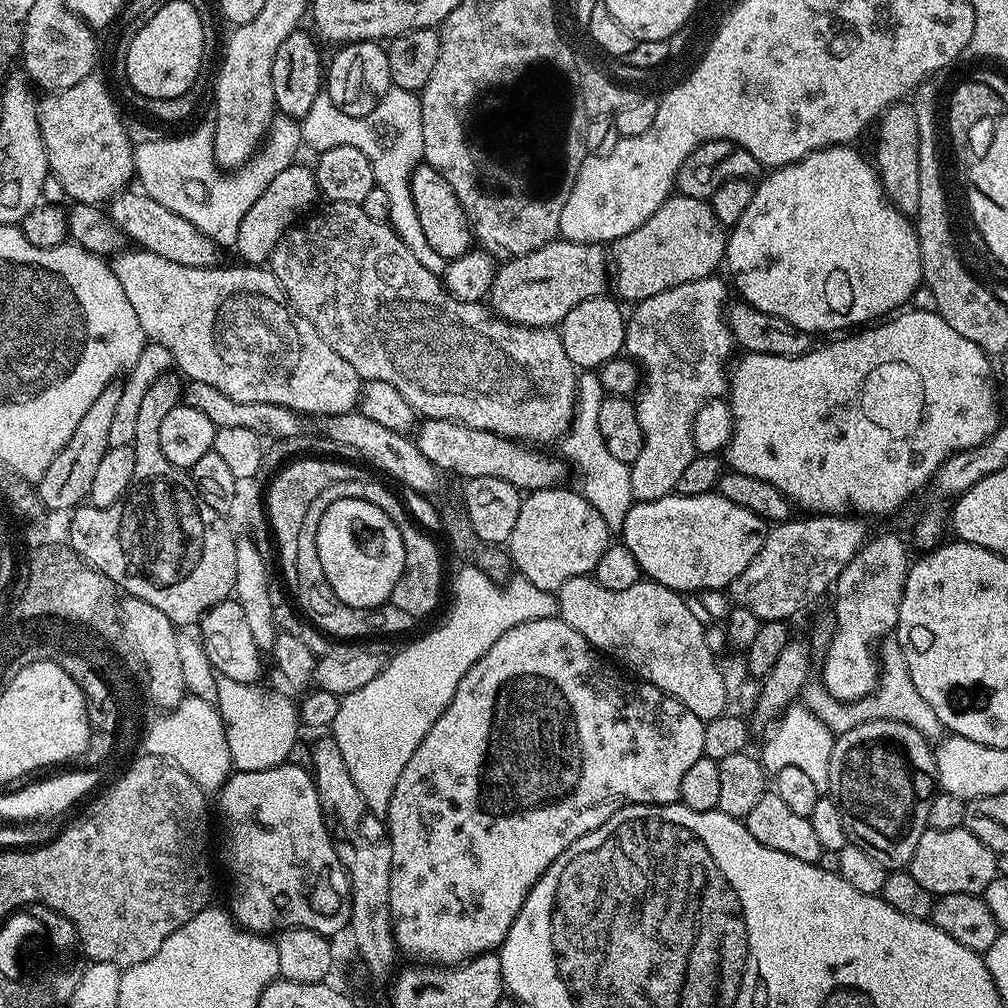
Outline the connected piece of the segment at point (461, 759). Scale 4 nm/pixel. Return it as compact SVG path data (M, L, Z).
M551 616L534 622L522 622L522 626L514 626L514 630L506 630L506 634L502 634L502 638L498 638L498 642L494 642L494 646L490 646L490 650L486 650L483 658L474 662L474 666L470 666L470 670L466 670L462 682L458 682L458 690L454 690L454 698L438 718L438 722L434 722L434 726L430 726L426 738L422 738L422 742L418 746L418 750L414 750L414 754L410 754L410 762L406 762L406 766L402 769L402 778L398 778L398 782L394 782L394 794L390 794L386 817L386 827L392 847L389 910L392 915L392 936L396 939L397 949L401 953L409 952L410 955L420 959L417 961L427 962L432 966L455 966L463 964L465 960L473 960L475 956L481 956L484 952L496 952L507 938L510 926L522 910L528 897L528 891L539 882L540 875L556 861L558 854L562 854L571 844L578 842L578 838L590 834L590 830L598 830L598 826L602 826L606 822L606 818L610 818L615 812L625 808L627 804L675 804L679 801L682 777L685 776L686 770L690 770L690 766L694 766L694 762L698 762L698 758L704 755L702 734L705 721L697 718L690 710L686 710L686 706L682 706L682 702L678 702L673 696L666 695L652 684L645 684L639 678L625 674L619 667L616 669L611 666L616 667L597 652L590 642L586 642L586 638L582 634L578 634L578 630L574 630L566 621Z

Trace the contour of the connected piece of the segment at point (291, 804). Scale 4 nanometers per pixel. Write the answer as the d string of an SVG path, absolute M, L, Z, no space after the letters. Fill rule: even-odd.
M292 763L257 772L233 771L218 791L220 816L228 835L228 864L232 867L230 915L249 932L276 934L286 928L309 928L332 938L335 932L348 928L352 898L346 891L344 867L332 845L311 771Z

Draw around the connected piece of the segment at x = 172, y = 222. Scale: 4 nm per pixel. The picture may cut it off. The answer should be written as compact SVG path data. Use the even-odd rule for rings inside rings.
M125 190L112 197L106 211L112 221L124 231L125 237L132 240L137 249L158 254L158 258L166 258L170 262L178 262L178 266L194 266L195 268L215 268L221 263L221 249L202 230L191 224L182 214L174 214L174 210L166 210L162 202L154 202L143 190Z

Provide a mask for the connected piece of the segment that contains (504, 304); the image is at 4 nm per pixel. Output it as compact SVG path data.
M557 238L525 256L501 263L496 269L487 303L501 320L527 328L559 326L586 298L605 295L610 288L610 256L599 244L583 244Z

